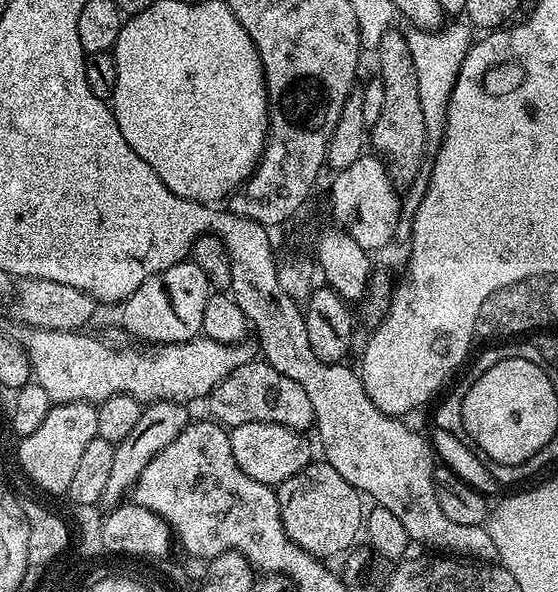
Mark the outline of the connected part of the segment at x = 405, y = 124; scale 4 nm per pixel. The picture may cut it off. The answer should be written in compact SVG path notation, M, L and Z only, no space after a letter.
M388 30L379 41L379 70L377 76L385 84L385 104L375 126L370 127L369 142L374 153L382 158L387 174L396 187L414 187L419 169L425 163L423 153L428 153L424 113L421 112L420 93L417 90L417 68L413 68L413 52L406 33Z

